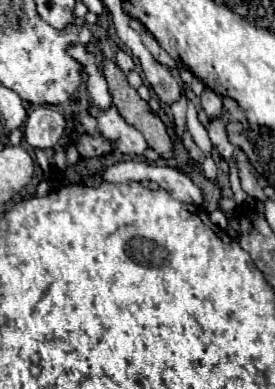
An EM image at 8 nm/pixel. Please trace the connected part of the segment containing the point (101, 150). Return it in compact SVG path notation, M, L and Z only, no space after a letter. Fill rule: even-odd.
M78 136L78 150L80 156L84 158L94 158L94 156L104 156L112 150L112 144L104 138L92 138L92 136Z

